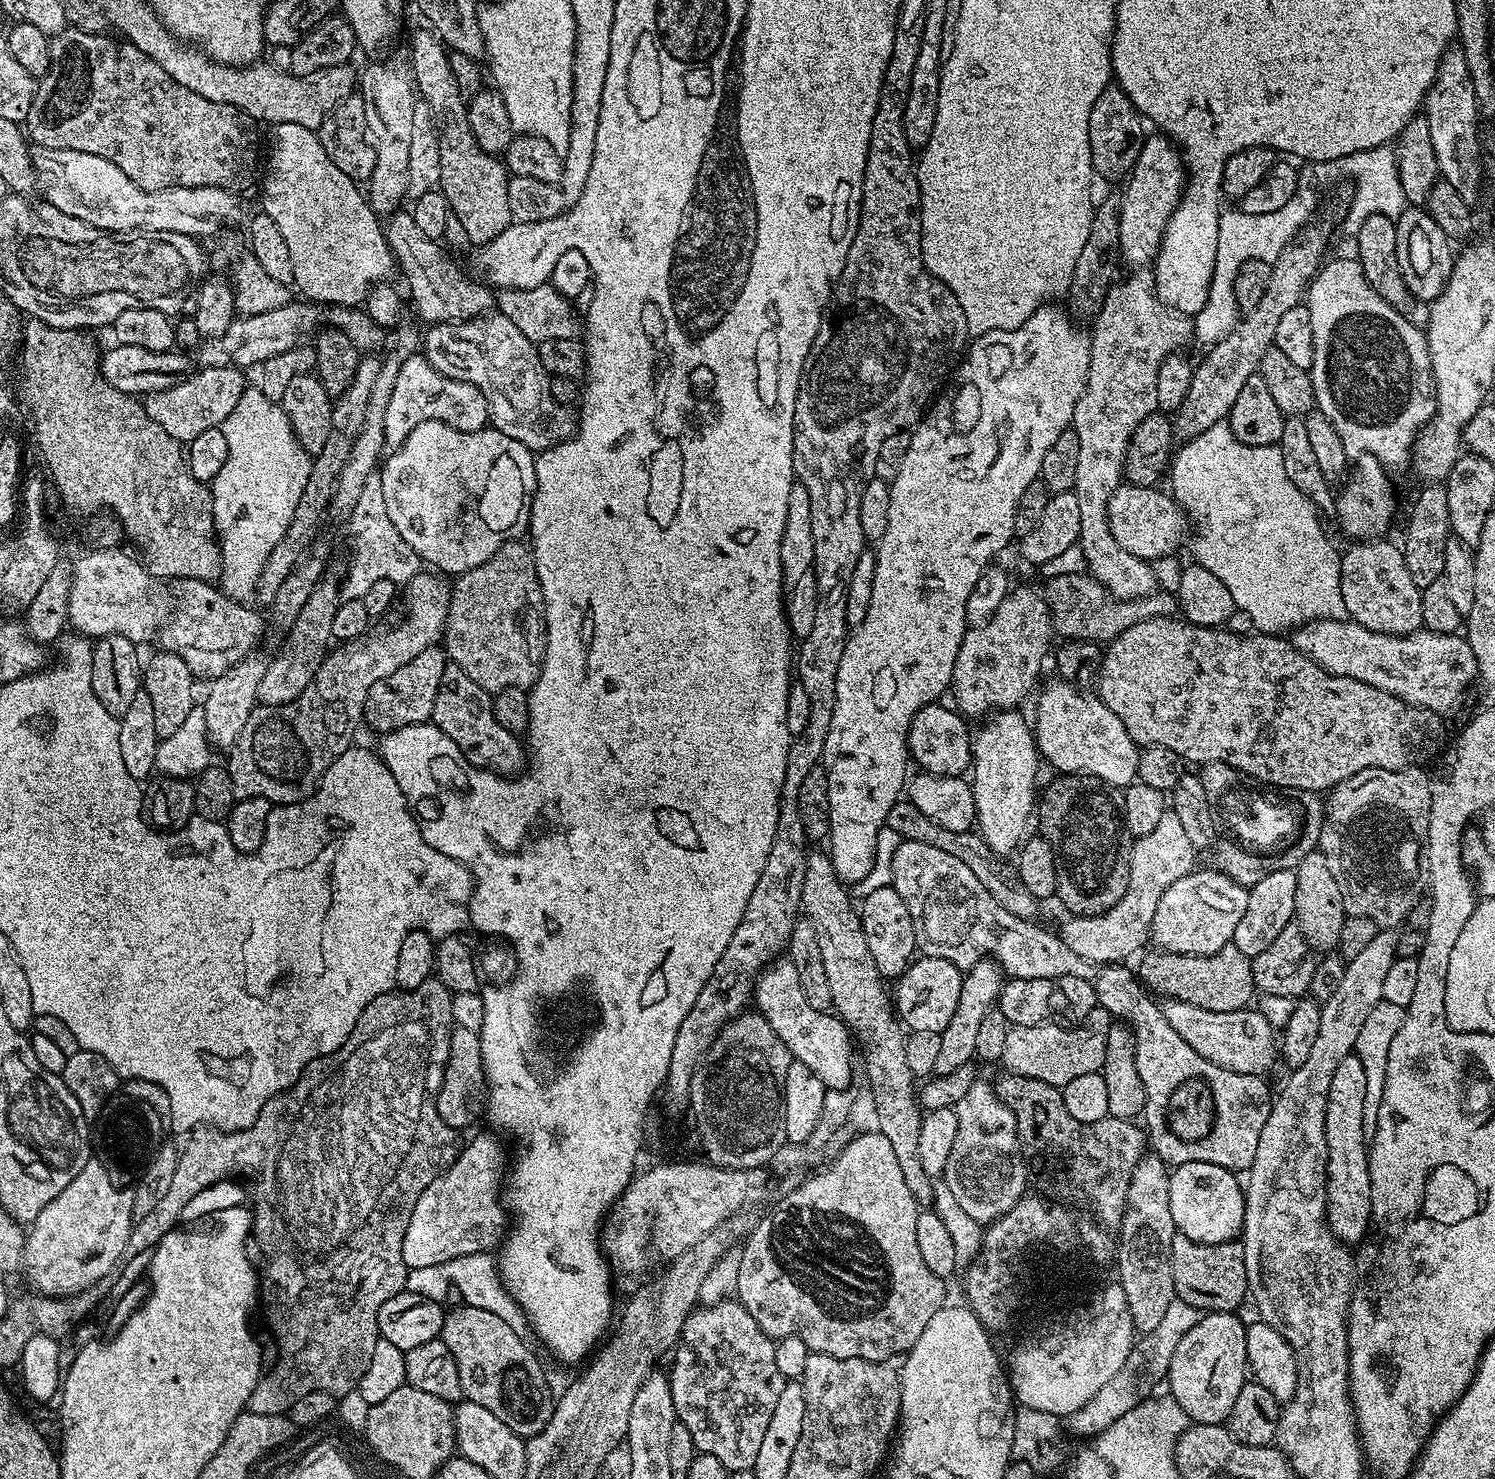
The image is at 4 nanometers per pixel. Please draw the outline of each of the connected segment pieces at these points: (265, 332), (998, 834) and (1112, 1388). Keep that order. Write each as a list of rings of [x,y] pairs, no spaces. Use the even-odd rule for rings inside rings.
[[[285,302],[282,306],[278,306],[274,310],[266,310],[266,314],[254,314],[253,316],[237,315],[235,320],[230,322],[230,326],[226,326],[226,330],[222,330],[222,334],[210,336],[201,339],[198,347],[195,349],[194,360],[200,368],[213,368],[214,366],[232,366],[241,370],[255,369],[257,366],[264,364],[266,358],[272,358],[274,354],[280,354],[282,350],[290,350],[298,342],[298,338],[304,338],[309,334],[315,333],[321,327],[320,312],[321,305],[315,302],[300,302],[304,304],[292,304],[293,302]]]
[[[1016,710],[997,711],[987,721],[989,724],[975,733],[972,741],[970,783],[976,807],[975,827],[986,846],[1005,858],[1019,849],[1029,831],[1028,819],[1031,816],[1033,819],[1038,804],[1036,779],[1042,765],[1033,729],[1018,713]]]
[[[1176,1298],[1174,1302],[1170,1302],[1169,1309],[1166,1310],[1165,1317],[1157,1329],[1135,1341],[1130,1354],[1126,1358],[1126,1362],[1122,1364],[1122,1369],[1114,1374],[1113,1378],[1102,1384],[1100,1390],[1096,1391],[1090,1400],[1083,1404],[1082,1409],[1076,1411],[1068,1418],[1074,1433],[1080,1436],[1088,1436],[1084,1438],[1094,1438],[1103,1435],[1103,1432],[1111,1425],[1114,1425],[1131,1409],[1139,1405],[1145,1394],[1142,1390],[1143,1382],[1160,1382],[1163,1383],[1167,1379],[1169,1372],[1170,1360],[1174,1356],[1175,1347],[1181,1341],[1182,1335],[1190,1330],[1199,1322],[1201,1312],[1196,1307],[1190,1306],[1189,1303],[1182,1302]]]

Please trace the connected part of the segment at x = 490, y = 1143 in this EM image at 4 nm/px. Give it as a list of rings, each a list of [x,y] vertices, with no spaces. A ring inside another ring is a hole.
[[[476,1136],[468,1145],[465,1143],[453,1164],[422,1190],[402,1242],[402,1258],[408,1269],[438,1266],[459,1256],[486,1252],[503,1241],[506,1208],[502,1203],[502,1181],[506,1160],[504,1164],[504,1148],[492,1136]]]

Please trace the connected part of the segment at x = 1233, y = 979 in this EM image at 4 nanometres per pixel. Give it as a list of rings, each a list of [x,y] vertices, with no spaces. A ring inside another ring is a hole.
[[[1227,944],[1222,946],[1222,950],[1209,956],[1191,956],[1163,950],[1151,951],[1145,951],[1139,957],[1141,960],[1138,979],[1149,993],[1157,997],[1190,1002],[1194,1006],[1202,1006],[1202,1010],[1229,1012],[1249,1007],[1253,1003],[1252,996],[1257,995],[1252,973],[1252,957],[1242,954],[1238,946]]]

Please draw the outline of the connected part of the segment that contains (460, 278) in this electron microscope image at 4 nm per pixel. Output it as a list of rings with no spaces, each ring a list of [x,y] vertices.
[[[397,210],[391,213],[389,222],[387,221],[386,227],[384,228],[384,237],[388,240],[388,245],[392,248],[392,254],[395,260],[395,263],[398,265],[399,271],[400,268],[404,271],[404,276],[408,279],[408,292],[412,295],[412,300],[416,303],[416,312],[421,316],[422,319],[425,320],[425,325],[431,326],[434,324],[454,324],[462,320],[472,320],[475,316],[483,316],[485,314],[491,313],[493,309],[496,308],[496,292],[493,291],[491,287],[487,283],[479,282],[480,284],[475,284],[474,281],[466,278],[460,273],[460,268],[455,264],[454,261],[451,260],[450,257],[447,256],[449,253],[445,251],[442,247],[441,241],[439,240],[431,240],[430,238],[426,238],[426,234],[422,234],[422,230],[419,229],[418,225],[415,224],[414,218],[412,217],[411,211],[408,210]]]

